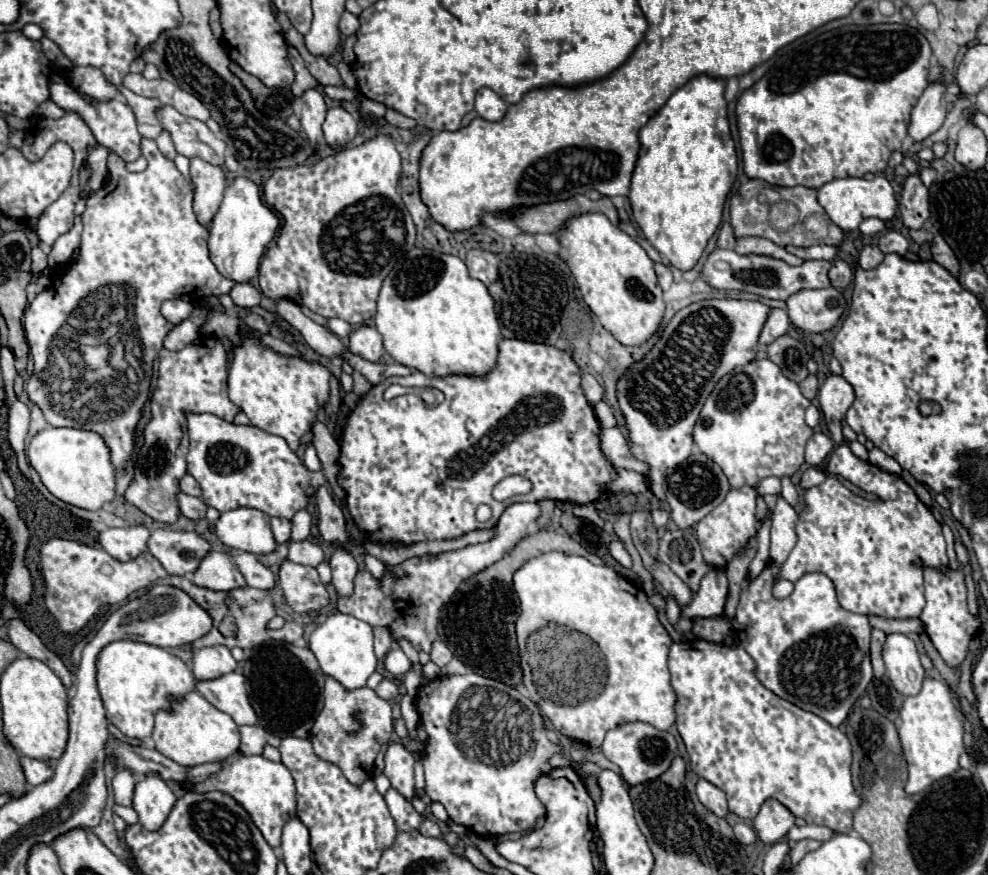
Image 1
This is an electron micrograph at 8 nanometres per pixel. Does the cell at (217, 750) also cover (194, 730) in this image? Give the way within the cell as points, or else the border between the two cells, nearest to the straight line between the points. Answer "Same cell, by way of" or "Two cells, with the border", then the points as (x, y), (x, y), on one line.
Same cell, by way of (205, 743)

